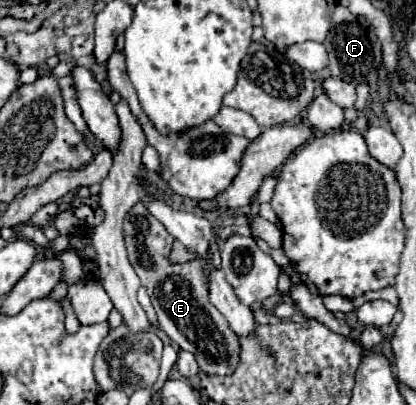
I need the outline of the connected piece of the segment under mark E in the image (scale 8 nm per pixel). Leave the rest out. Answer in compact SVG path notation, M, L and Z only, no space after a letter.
M139 201L129 211L123 237L129 251L129 263L141 279L141 285L147 287L153 307L159 317L161 329L169 339L179 345L183 351L191 351L199 363L199 369L207 375L231 375L239 363L239 337L231 331L227 319L211 305L205 285L205 271L199 259L187 263L171 263L173 237L167 233L163 223L159 223Z

